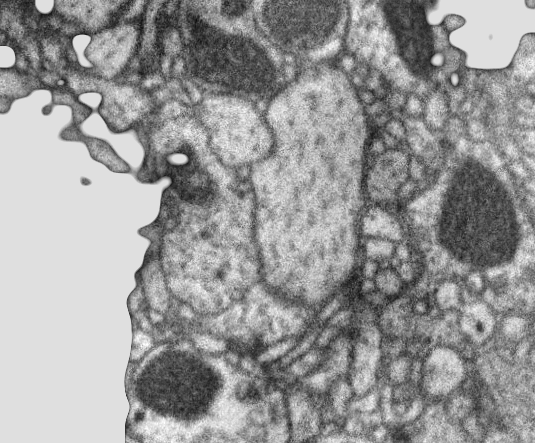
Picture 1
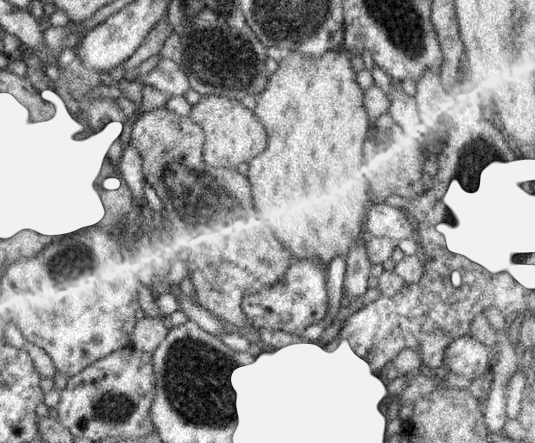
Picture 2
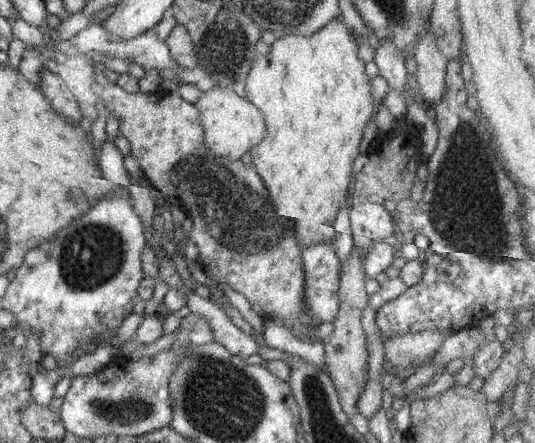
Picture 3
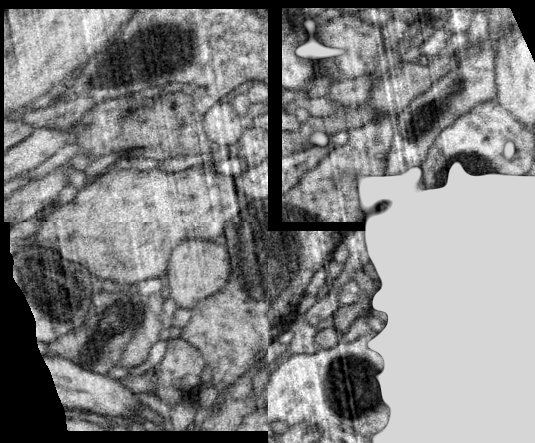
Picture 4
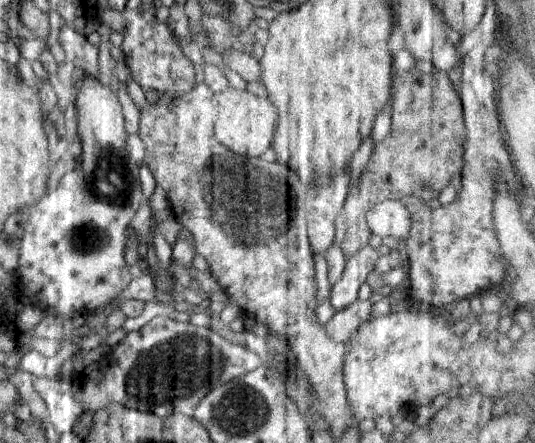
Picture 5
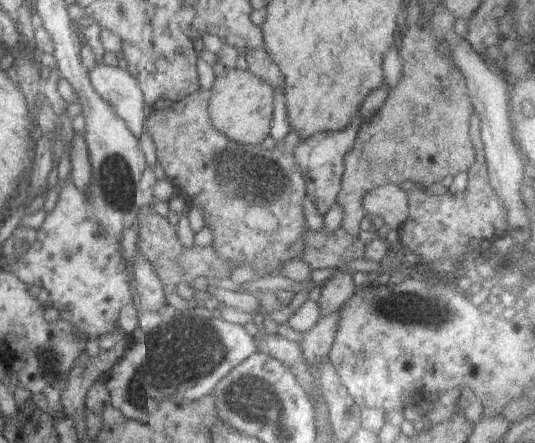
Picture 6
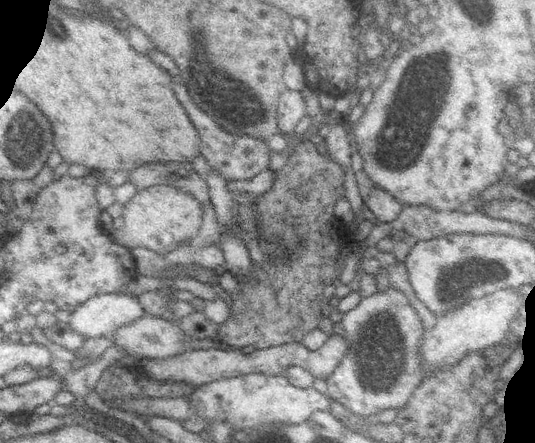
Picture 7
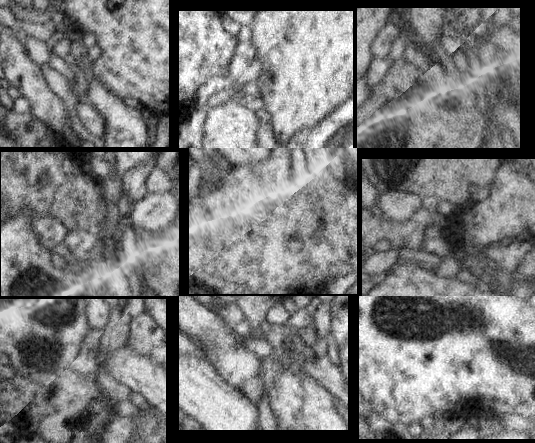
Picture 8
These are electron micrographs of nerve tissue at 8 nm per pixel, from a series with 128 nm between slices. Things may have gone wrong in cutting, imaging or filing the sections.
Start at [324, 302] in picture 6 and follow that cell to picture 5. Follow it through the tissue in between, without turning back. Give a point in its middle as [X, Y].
[359, 267]

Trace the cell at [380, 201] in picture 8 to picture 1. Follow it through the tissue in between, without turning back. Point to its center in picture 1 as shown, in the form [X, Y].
[377, 223]

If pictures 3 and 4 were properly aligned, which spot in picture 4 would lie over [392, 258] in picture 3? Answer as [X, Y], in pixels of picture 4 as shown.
[256, 111]

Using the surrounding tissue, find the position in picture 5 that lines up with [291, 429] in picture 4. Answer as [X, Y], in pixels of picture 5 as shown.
[72, 172]

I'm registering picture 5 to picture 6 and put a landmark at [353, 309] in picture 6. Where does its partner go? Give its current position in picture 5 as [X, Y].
[354, 323]

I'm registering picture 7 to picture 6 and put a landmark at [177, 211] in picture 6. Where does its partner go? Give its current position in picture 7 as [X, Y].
[245, 308]

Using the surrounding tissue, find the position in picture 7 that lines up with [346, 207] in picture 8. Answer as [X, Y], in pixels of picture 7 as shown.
[283, 175]

